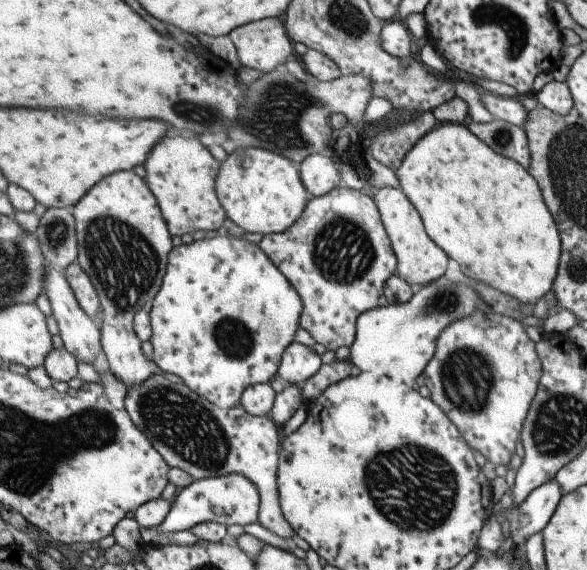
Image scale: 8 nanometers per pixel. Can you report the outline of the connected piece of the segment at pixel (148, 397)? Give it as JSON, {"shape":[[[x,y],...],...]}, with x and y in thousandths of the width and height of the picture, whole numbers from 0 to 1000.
{"shape":[[[259,656],[245,670],[221,677],[213,689],[210,712],[223,740],[245,761],[259,784],[278,802],[288,819],[303,821],[327,835],[330,844],[348,839],[370,839],[388,832],[409,832],[428,844],[441,868],[438,918],[492,951],[503,932],[480,904],[470,840],[475,796],[477,751],[457,728],[428,730],[409,711],[376,719],[353,700],[320,682],[310,670],[293,661]]]}

